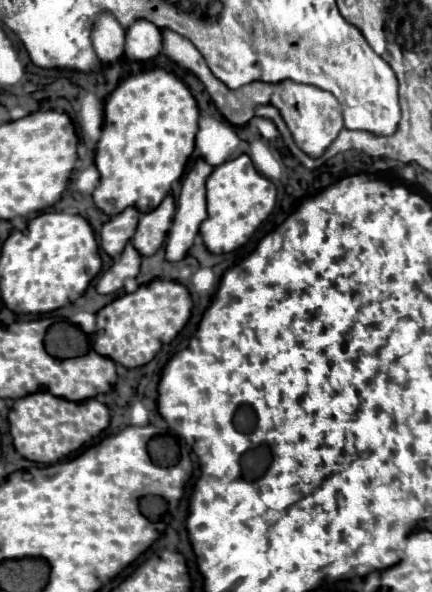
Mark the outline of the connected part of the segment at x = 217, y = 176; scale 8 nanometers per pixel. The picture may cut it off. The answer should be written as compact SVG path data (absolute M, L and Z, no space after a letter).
M242 154L214 168L214 172L208 176L206 190L208 190L206 192L208 218L200 226L200 234L208 250L214 254L232 252L244 246L250 240L250 236L256 232L256 228L270 216L276 204L276 196L278 196L274 182L262 176L254 168L248 154Z

